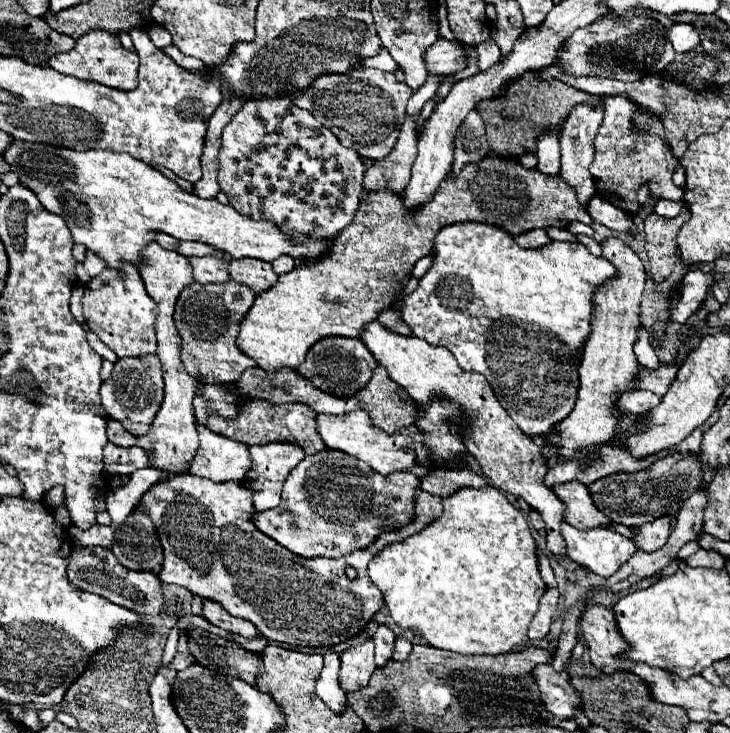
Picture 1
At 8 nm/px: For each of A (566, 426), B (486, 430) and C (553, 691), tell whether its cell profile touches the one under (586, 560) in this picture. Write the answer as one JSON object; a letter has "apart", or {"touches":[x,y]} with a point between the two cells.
{"A":"apart","B":{"touches":[563,537]},"C":"apart"}

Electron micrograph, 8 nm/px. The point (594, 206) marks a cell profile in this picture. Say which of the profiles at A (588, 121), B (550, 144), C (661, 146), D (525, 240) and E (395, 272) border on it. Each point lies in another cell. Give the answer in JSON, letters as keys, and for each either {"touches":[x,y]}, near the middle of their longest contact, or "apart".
{"A":{"touches":[590,200]},"B":"apart","C":{"touches":[614,205]},"D":"apart","E":{"touches":[589,215]}}

